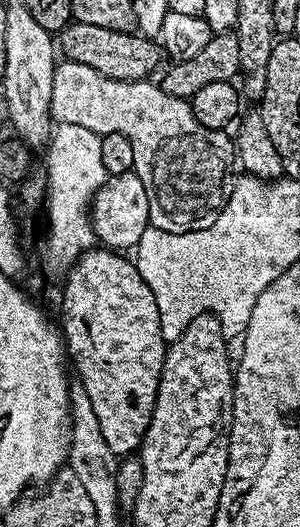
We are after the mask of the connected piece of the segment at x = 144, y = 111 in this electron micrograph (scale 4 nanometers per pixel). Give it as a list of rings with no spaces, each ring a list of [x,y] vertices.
[[[60,60],[57,61],[54,72],[50,108],[52,117],[57,123],[78,124],[82,128],[90,128],[90,132],[101,136],[121,134],[132,142],[134,148],[132,169],[138,180],[146,184],[146,196],[150,200],[148,221],[154,228],[162,228],[171,234],[201,230],[217,218],[220,209],[226,204],[234,181],[232,169],[237,169],[238,166],[236,143],[223,130],[202,128],[202,124],[194,120],[192,103],[189,99],[170,96],[170,92],[166,92],[152,80],[142,82],[114,80],[110,76],[102,76],[102,72],[94,72],[90,64]]]

